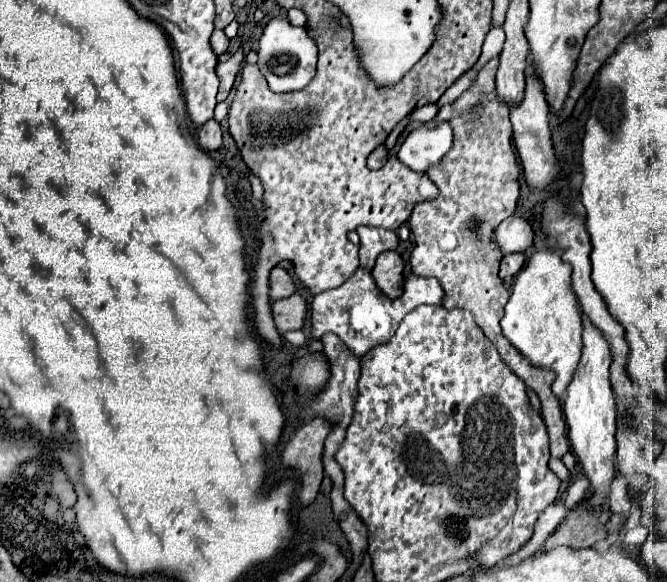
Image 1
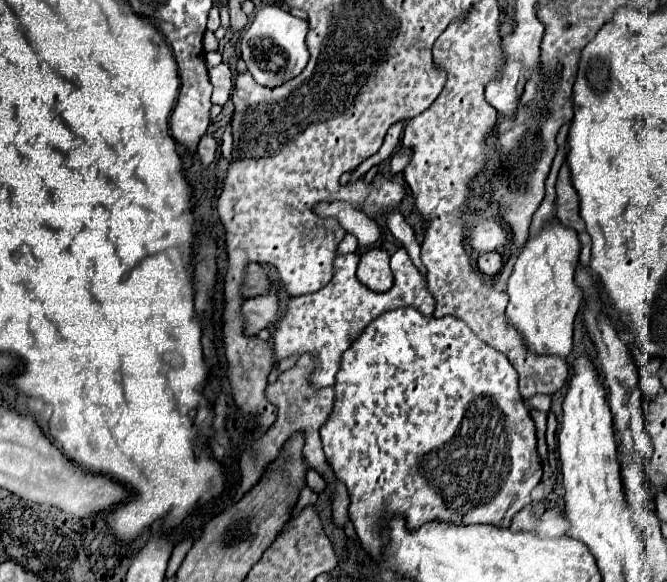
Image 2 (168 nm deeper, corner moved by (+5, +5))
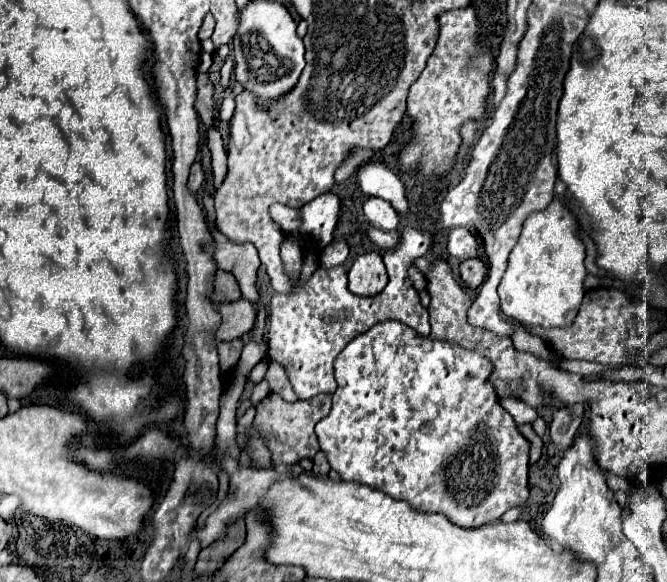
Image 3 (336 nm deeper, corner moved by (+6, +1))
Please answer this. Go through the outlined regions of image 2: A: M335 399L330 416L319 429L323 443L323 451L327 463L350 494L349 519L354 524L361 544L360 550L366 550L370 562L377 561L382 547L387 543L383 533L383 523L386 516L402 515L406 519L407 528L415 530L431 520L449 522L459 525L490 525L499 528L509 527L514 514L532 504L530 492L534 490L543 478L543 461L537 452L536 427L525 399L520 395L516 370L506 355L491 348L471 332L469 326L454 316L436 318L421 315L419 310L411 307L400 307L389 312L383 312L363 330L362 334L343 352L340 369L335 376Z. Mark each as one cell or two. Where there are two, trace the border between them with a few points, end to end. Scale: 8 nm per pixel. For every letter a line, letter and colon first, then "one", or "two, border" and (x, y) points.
A: one

